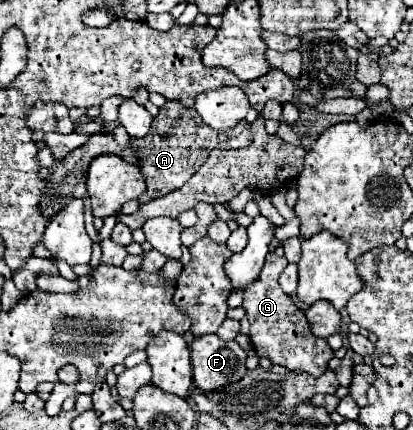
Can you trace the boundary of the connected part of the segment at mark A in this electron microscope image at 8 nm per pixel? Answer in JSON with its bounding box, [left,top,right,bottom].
[130,102,252,203]

